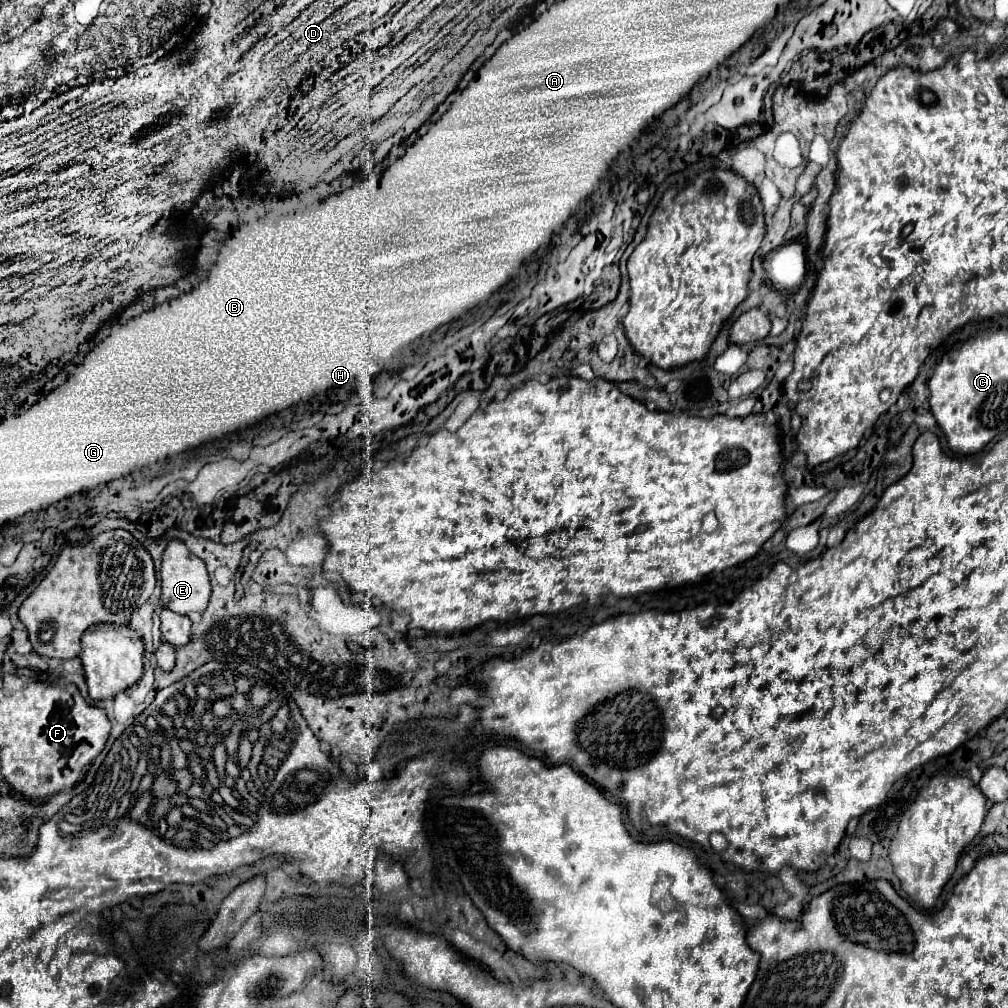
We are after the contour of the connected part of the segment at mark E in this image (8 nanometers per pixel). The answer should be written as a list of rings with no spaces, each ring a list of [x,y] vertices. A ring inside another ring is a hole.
[[[172,539],[162,553],[162,605],[180,615],[188,615],[192,611],[202,613],[208,605],[210,591],[212,589],[204,561],[194,557],[194,553],[190,553],[182,541]]]

